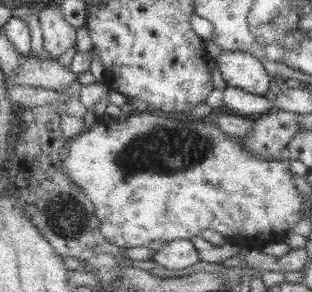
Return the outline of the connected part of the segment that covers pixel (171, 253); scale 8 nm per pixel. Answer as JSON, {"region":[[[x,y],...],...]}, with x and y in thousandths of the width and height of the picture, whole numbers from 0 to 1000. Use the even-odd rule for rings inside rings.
{"region":[[[574,818],[545,829],[529,849],[500,863],[487,890],[503,911],[516,908],[535,925],[561,928],[635,904],[644,894],[635,870],[615,829]]]}

